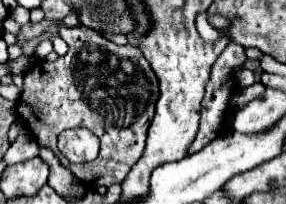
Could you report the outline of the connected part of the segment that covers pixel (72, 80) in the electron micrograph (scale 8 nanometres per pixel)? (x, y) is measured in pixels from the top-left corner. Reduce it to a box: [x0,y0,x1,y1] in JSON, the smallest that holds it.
[16,25,158,187]

